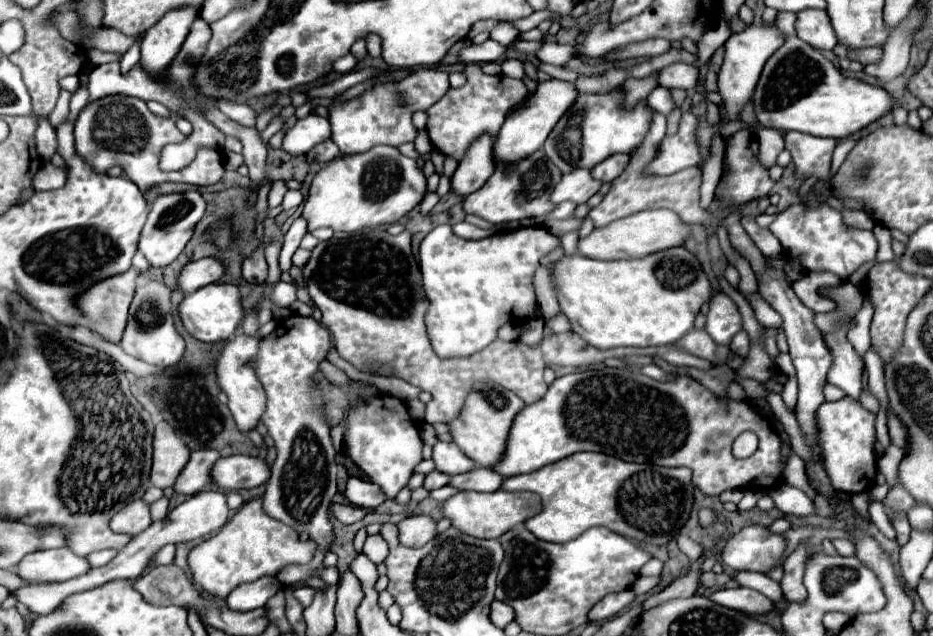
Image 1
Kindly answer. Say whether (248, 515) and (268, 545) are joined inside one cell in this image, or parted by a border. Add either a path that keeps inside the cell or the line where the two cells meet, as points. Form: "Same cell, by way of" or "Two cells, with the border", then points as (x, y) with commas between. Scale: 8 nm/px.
Same cell, by way of (267, 546)

